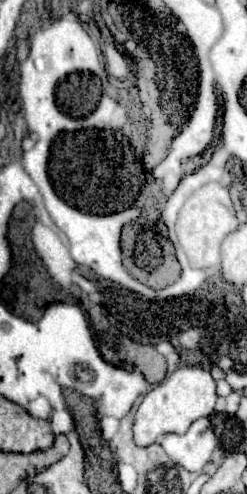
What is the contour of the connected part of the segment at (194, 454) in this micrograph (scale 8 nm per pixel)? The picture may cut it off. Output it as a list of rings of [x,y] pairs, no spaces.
[[[196,420],[186,434],[166,434],[160,442],[164,452],[184,470],[200,472],[212,458],[218,440],[212,432],[210,420]]]

